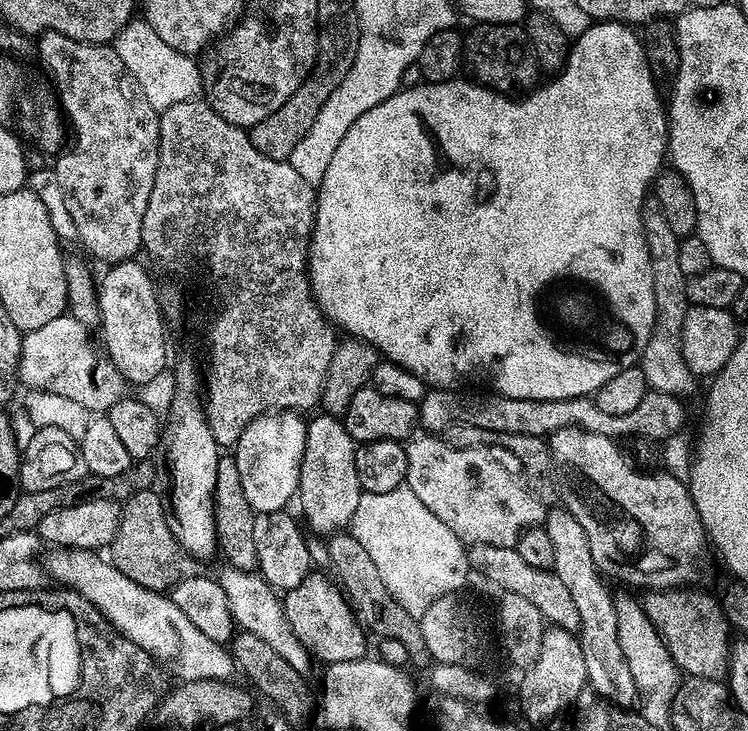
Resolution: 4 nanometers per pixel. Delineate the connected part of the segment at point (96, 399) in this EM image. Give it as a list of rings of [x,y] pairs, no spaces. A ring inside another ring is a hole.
[[[65,314],[38,326],[38,330],[23,333],[20,342],[20,375],[32,390],[47,390],[74,398],[78,406],[86,406],[90,414],[104,414],[114,402],[124,399],[126,382],[122,374],[106,358],[96,364],[96,348],[92,345],[90,330],[78,318]]]

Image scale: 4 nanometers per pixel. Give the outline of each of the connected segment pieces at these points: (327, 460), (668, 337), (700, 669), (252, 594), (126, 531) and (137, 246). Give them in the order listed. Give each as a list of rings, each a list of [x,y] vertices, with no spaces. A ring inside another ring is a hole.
[[[319,414],[307,421],[305,453],[300,466],[298,502],[316,534],[331,534],[351,525],[361,494],[354,454],[358,444],[344,429],[343,419]],[[324,532],[324,533],[320,533]]]
[[[655,198],[645,199],[644,202],[644,233],[648,239],[648,253],[652,259],[656,321],[650,334],[650,342],[646,342],[646,350],[642,350],[640,355],[638,367],[642,370],[651,391],[687,398],[698,384],[697,376],[690,370],[690,366],[686,366],[682,358],[682,322],[690,307],[686,298],[688,277],[682,274],[682,266],[678,263],[681,237],[676,236],[674,230],[670,230],[670,225],[666,222]]]
[[[690,586],[679,588],[653,589],[645,593],[642,603],[653,626],[660,636],[676,667],[687,677],[700,677],[703,680],[725,679],[731,656],[732,637],[730,625],[719,599],[701,589]]]
[[[224,566],[218,573],[218,579],[222,590],[226,592],[226,602],[230,602],[235,627],[250,634],[258,634],[258,637],[275,649],[275,653],[290,662],[294,670],[301,674],[307,673],[310,653],[304,649],[302,642],[298,642],[294,630],[290,630],[290,622],[286,622],[284,613],[284,601],[277,589],[271,588],[259,571],[243,572],[231,566]]]
[[[156,490],[139,492],[120,504],[120,521],[110,545],[112,564],[130,582],[155,592],[167,593],[181,579],[180,556],[182,549],[170,530],[165,501]],[[112,552],[112,553],[111,553]]]
[[[42,32],[38,37],[38,54],[39,50],[45,70],[52,75],[51,87],[70,129],[70,143],[55,157],[54,169],[62,186],[66,208],[77,227],[77,241],[84,243],[85,250],[94,259],[105,260],[105,265],[131,260],[142,248],[142,218],[158,170],[160,112],[150,106],[137,88],[115,47],[74,42],[74,38],[66,38],[66,34]]]

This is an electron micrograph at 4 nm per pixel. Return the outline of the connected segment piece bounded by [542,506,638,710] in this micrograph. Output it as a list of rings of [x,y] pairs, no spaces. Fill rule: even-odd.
[[[563,506],[549,507],[542,526],[546,534],[550,534],[552,545],[554,545],[554,571],[558,574],[558,578],[562,578],[566,590],[570,590],[570,598],[574,598],[574,606],[578,609],[578,622],[580,623],[578,635],[582,646],[582,658],[586,661],[588,688],[596,691],[601,701],[615,704],[616,707],[625,710],[631,709],[637,703],[638,693],[634,686],[634,678],[630,678],[630,668],[626,666],[626,656],[622,654],[622,646],[618,646],[618,620],[614,596],[613,593],[608,593],[607,588],[600,581],[602,576],[598,571],[598,560],[592,554],[586,530],[578,526],[578,518],[574,518],[574,514],[570,514]]]

